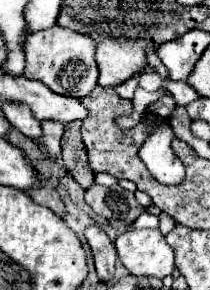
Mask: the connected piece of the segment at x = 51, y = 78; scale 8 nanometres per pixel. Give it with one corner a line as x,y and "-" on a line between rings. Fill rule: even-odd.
52,26
48,30
34,32
26,38
26,68
24,76
30,80
44,82
50,90
62,96
84,98
98,84
98,66
96,66
96,42
90,36
74,32
70,28

